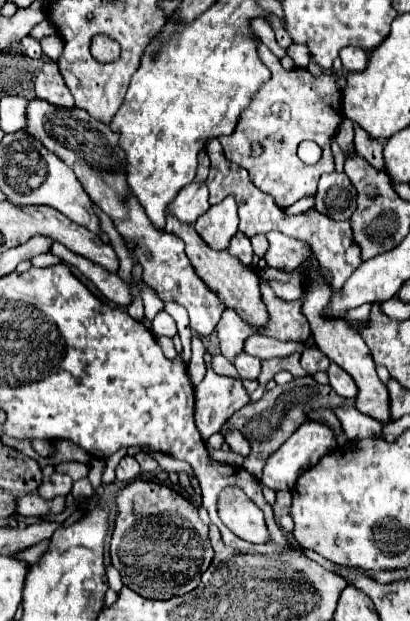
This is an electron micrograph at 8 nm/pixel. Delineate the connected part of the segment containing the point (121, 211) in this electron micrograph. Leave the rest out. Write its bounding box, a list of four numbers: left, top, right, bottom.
[24,98,226,336]

